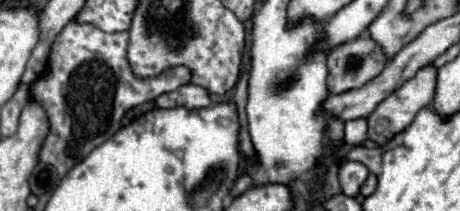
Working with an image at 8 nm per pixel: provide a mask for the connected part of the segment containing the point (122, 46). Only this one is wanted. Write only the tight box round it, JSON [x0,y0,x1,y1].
[31,22,189,176]

